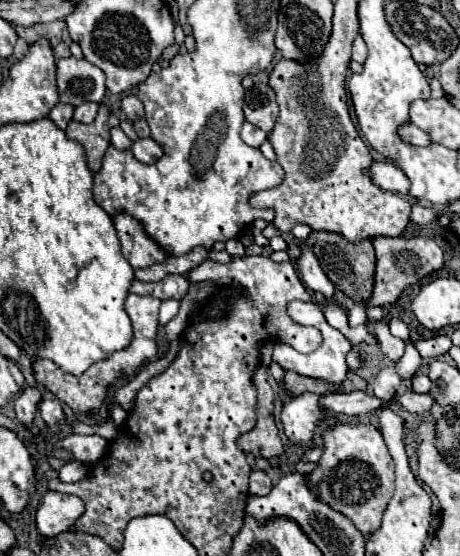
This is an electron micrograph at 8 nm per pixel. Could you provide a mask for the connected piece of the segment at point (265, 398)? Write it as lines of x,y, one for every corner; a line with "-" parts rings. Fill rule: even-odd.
260,365
256,369
254,385
258,389
258,423
252,431
238,439
238,447
244,453
252,453
264,459
278,457
284,451
284,445
274,421
274,391
268,385
268,367

